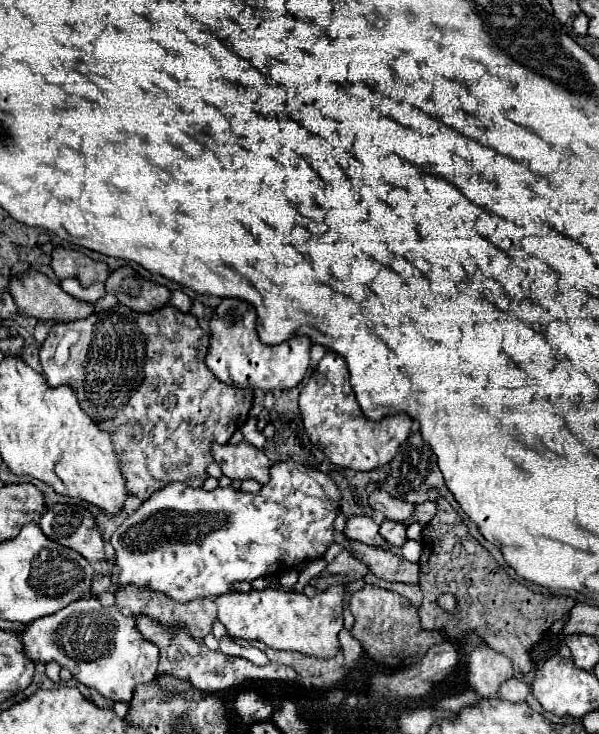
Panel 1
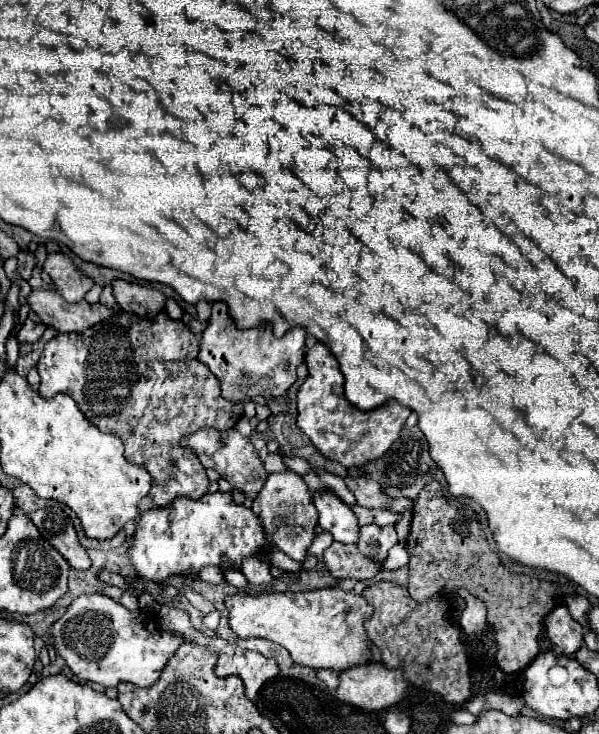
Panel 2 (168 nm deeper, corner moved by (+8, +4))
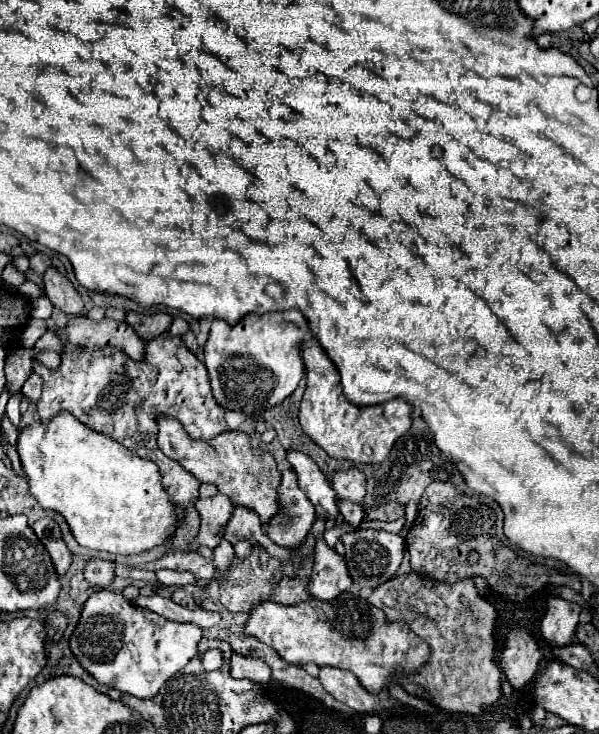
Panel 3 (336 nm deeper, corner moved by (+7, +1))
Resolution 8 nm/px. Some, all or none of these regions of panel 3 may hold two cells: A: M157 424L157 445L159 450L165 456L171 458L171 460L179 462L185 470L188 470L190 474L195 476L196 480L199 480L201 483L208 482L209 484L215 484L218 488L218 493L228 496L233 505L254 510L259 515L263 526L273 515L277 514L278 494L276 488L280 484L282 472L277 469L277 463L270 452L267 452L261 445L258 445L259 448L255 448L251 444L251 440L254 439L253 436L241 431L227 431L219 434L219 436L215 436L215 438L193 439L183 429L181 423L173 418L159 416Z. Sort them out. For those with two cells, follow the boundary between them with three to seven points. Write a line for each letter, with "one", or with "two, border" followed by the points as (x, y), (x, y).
A: one

